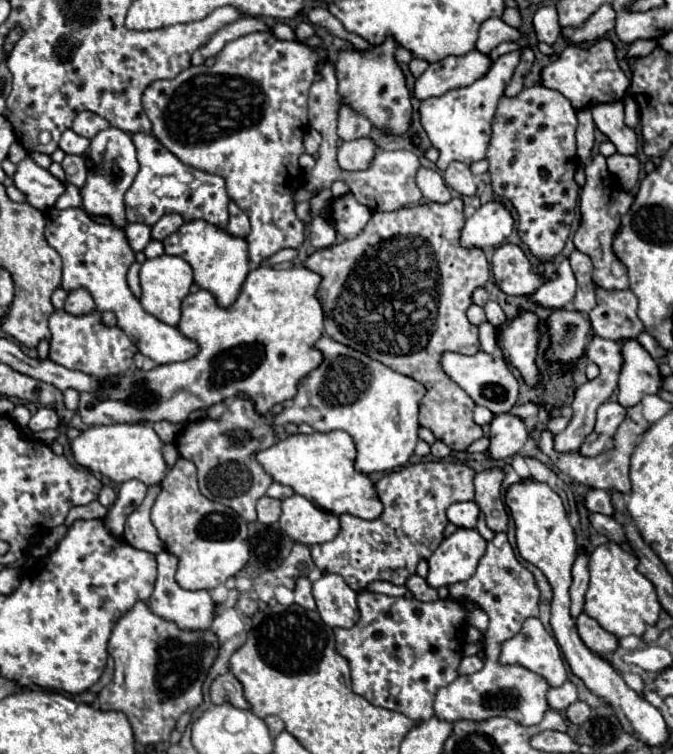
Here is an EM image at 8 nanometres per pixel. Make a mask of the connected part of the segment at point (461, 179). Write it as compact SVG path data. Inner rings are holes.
M459 161L451 163L445 169L445 183L451 189L455 189L459 195L475 195L475 191L477 191L471 169L465 163L459 163Z

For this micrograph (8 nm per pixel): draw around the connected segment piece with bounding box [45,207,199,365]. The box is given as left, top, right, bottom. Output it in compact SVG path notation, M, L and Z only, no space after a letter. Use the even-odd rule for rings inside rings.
M49 209L45 211L45 239L63 259L63 283L65 291L85 287L91 291L99 311L113 311L117 315L117 325L127 333L127 337L137 345L137 349L151 357L155 363L175 363L187 361L197 355L197 341L185 337L177 327L171 327L143 309L139 299L129 291L125 273L135 261L125 231L115 225L93 223L81 209Z

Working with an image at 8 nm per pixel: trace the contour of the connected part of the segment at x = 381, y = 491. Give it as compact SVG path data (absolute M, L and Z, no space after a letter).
M429 461L417 465L405 465L399 471L383 475L375 487L383 503L381 517L365 521L353 515L341 515L341 531L333 541L313 545L311 557L323 573L341 575L347 585L363 593L373 581L389 581L393 585L405 585L421 559L429 559L437 545L443 541L447 527L447 507L457 501L469 501L475 497L473 489L475 471L465 463Z

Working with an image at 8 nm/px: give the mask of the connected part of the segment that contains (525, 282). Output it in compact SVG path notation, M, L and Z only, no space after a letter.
M503 243L493 255L493 277L505 295L533 295L547 279L531 269L523 249L513 243Z

